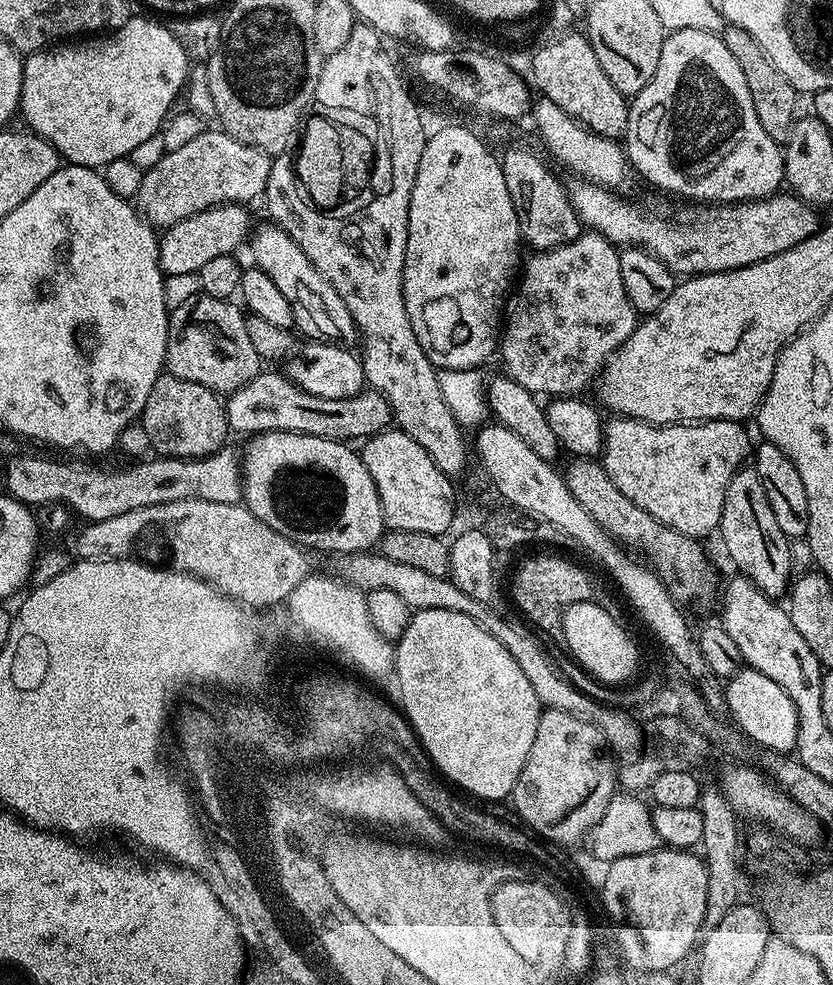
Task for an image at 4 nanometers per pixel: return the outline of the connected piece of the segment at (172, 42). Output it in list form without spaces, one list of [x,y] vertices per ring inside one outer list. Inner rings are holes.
[[[136,15],[129,18],[121,28],[109,31],[107,34],[96,34],[91,38],[77,39],[75,42],[56,42],[45,49],[29,53],[23,61],[19,111],[21,117],[24,116],[27,122],[25,125],[36,135],[46,138],[46,142],[54,145],[69,165],[80,165],[97,170],[103,170],[107,164],[114,162],[114,158],[131,157],[135,148],[142,147],[152,135],[155,137],[163,129],[170,113],[176,108],[174,107],[176,99],[179,98],[180,91],[183,90],[184,83],[188,80],[188,67],[190,67],[186,50],[182,50],[182,46],[178,46],[178,38],[174,38],[174,34],[169,30],[167,23],[161,22],[159,24],[156,20],[147,20],[144,16]]]

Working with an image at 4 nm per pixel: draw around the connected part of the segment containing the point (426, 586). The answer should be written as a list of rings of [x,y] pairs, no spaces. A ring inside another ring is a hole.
[[[379,552],[349,553],[339,560],[341,579],[352,587],[363,592],[374,589],[391,590],[394,594],[406,602],[408,608],[413,611],[422,609],[454,610],[455,613],[464,613],[472,621],[478,622],[487,633],[506,646],[513,655],[515,662],[522,669],[522,674],[530,681],[543,707],[562,710],[564,713],[574,714],[583,720],[590,720],[603,734],[605,743],[621,756],[635,755],[641,748],[642,732],[639,726],[630,716],[631,713],[620,708],[611,708],[593,700],[589,695],[577,690],[574,685],[550,664],[539,642],[524,629],[513,626],[512,623],[493,612],[485,601],[470,598],[463,594],[447,577],[434,576],[415,569],[414,566],[393,562]]]

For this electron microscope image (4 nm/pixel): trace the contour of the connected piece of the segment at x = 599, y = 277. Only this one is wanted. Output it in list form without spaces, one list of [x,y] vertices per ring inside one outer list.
[[[584,230],[581,231],[578,238],[566,242],[562,246],[536,250],[531,255],[532,257],[529,260],[527,257],[523,261],[522,271],[519,273],[518,283],[514,288],[514,295],[506,308],[506,319],[503,321],[502,335],[498,341],[498,360],[500,356],[501,362],[504,363],[503,371],[510,378],[514,378],[514,382],[518,382],[518,386],[526,386],[526,390],[539,394],[541,397],[559,398],[583,393],[583,388],[591,389],[595,385],[601,370],[604,368],[604,362],[620,349],[622,342],[626,342],[626,338],[630,338],[630,334],[634,334],[638,323],[637,310],[630,302],[630,298],[626,298],[626,286],[622,286],[622,273],[618,266],[620,252],[617,245],[609,242],[602,234]]]

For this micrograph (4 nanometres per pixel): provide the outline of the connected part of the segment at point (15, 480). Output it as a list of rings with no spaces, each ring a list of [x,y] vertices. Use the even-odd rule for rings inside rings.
[[[231,447],[219,448],[214,454],[203,456],[197,460],[183,460],[173,456],[163,458],[144,458],[133,468],[90,468],[80,464],[75,468],[72,464],[63,464],[60,460],[47,460],[44,456],[13,455],[4,468],[4,484],[7,495],[21,500],[29,506],[64,504],[84,522],[102,522],[108,518],[118,518],[118,514],[130,514],[130,510],[138,510],[142,506],[158,506],[162,502],[178,502],[179,500],[205,500],[206,502],[241,503],[242,500],[242,460],[231,452]]]

